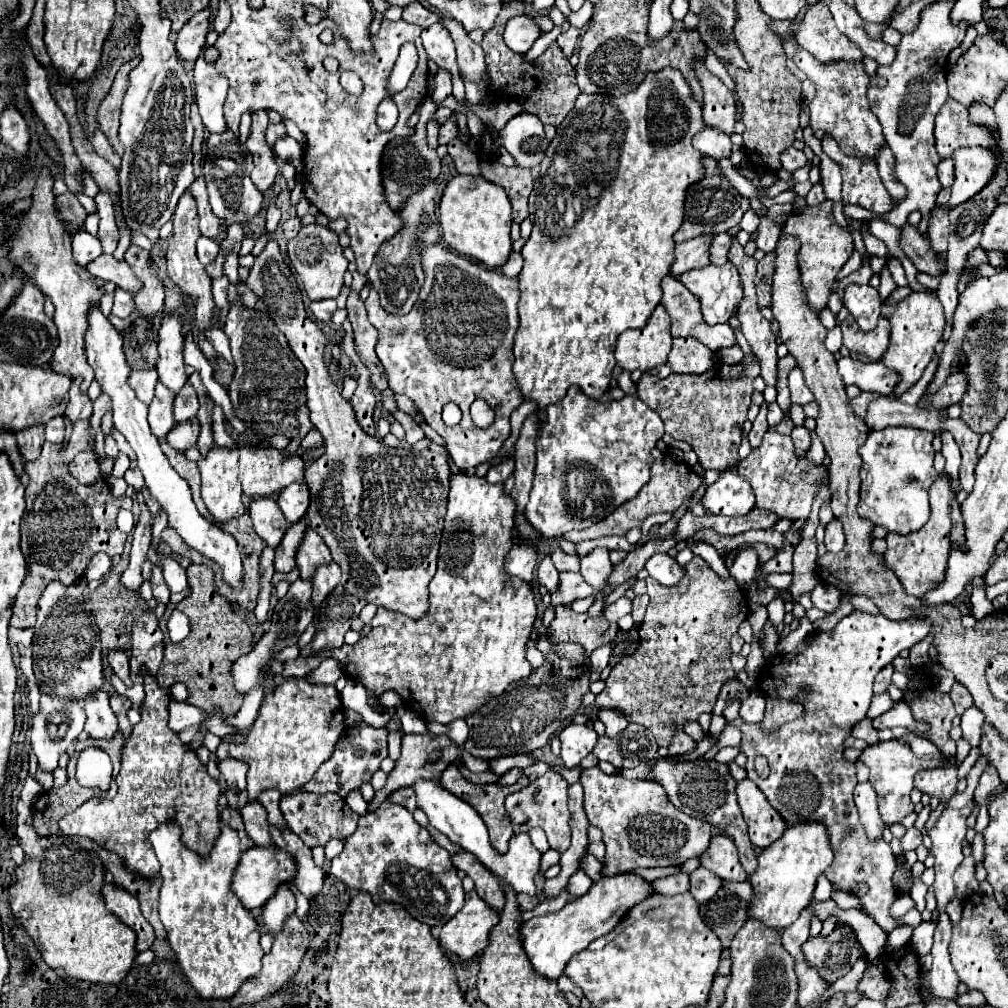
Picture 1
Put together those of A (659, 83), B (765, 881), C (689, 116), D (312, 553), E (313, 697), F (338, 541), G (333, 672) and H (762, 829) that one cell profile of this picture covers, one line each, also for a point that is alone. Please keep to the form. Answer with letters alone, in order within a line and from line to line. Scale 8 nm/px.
A C
B
D
E
F
G
H

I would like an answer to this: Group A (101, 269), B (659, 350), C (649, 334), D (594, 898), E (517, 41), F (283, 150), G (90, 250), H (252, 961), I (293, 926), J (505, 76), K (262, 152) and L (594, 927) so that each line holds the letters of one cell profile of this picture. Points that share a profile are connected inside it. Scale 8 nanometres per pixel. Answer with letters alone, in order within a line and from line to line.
A
B C
D L
E
F
G
H
I
J
K

